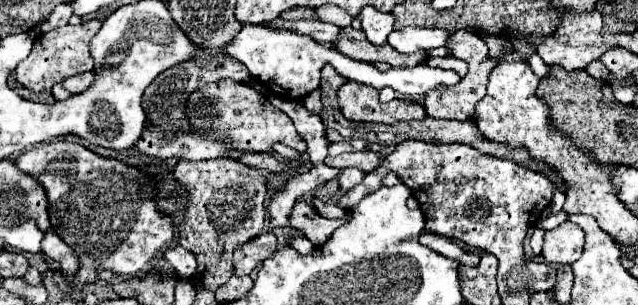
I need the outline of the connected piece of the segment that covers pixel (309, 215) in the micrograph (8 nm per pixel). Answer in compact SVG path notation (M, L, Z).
M304 200L296 202L292 216L290 216L290 226L300 230L314 246L322 246L322 242L326 242L332 236L332 232L344 222L346 220L326 220L318 216L312 204Z

